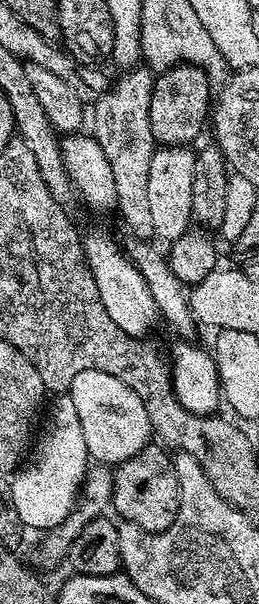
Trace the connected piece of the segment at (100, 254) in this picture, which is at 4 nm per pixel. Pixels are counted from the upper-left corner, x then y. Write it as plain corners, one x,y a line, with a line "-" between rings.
86,234
83,241
85,260
93,271
95,285
103,301
103,309
107,309
107,317
111,317
111,321
115,321
115,325
119,325
119,329
123,329
123,333
127,333
132,339
144,340
149,327
159,323
159,312
150,300
147,281
141,279
139,269
122,248
121,251
117,248
115,240
108,239
105,235
100,239
94,239

